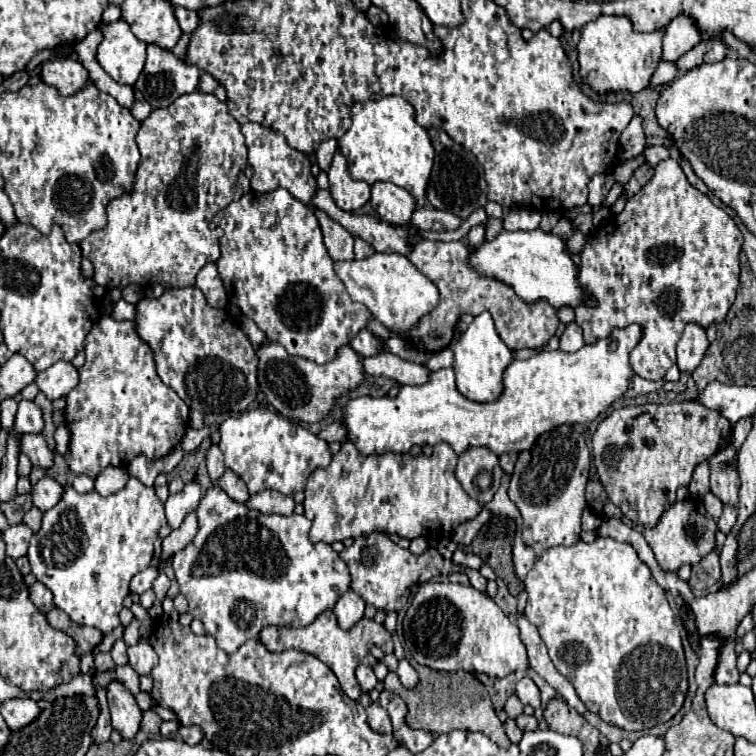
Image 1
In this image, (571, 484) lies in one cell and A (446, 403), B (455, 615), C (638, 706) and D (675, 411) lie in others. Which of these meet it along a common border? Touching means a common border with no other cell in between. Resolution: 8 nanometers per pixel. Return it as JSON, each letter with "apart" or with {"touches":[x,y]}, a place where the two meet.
{"A":{"touches":[545,433]},"B":"apart","C":{"touches":[560,544]},"D":{"touches":[591,456]}}

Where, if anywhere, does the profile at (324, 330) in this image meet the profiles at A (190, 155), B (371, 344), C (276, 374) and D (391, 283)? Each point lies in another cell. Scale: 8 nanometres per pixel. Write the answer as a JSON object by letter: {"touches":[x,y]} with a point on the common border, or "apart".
{"A":{"touches":[219,228]},"B":{"touches":[356,334]},"C":{"touches":[304,357]},"D":{"touches":[348,292]}}

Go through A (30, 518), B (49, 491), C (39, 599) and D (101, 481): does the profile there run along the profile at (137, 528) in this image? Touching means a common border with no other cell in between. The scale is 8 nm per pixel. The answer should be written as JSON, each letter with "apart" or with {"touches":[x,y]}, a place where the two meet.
{"A":{"touches":[41,524]},"B":{"touches":[57,501]},"C":{"touches":[49,590]},"D":{"touches":[111,493]}}

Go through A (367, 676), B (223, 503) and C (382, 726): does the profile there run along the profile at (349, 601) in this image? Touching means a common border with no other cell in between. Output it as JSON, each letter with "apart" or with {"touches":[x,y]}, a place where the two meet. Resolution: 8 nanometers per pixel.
{"A":"apart","B":{"touches":[339,597]},"C":"apart"}

